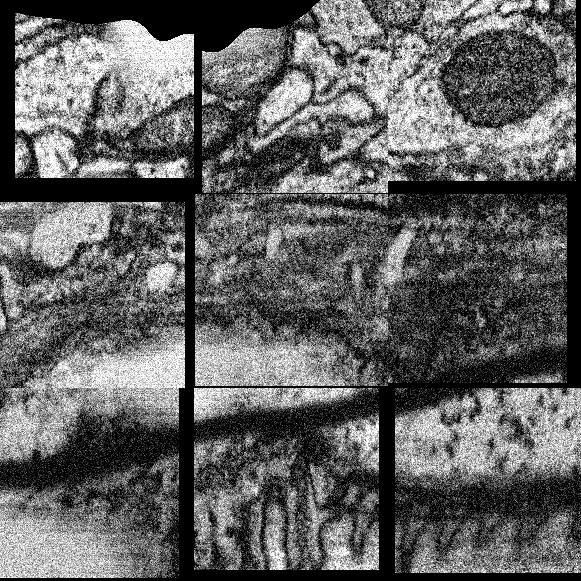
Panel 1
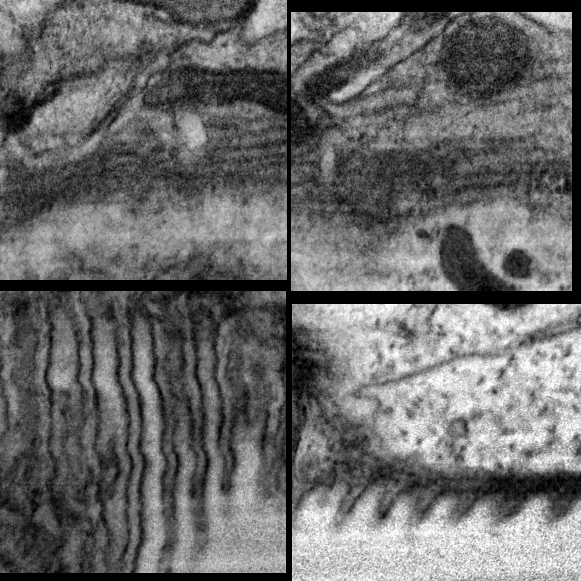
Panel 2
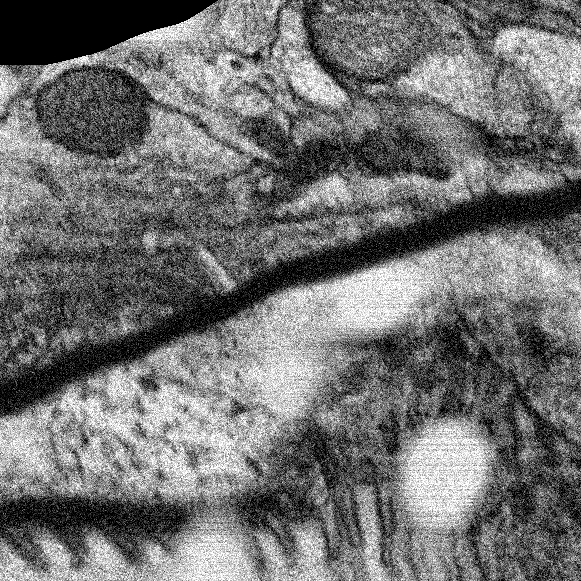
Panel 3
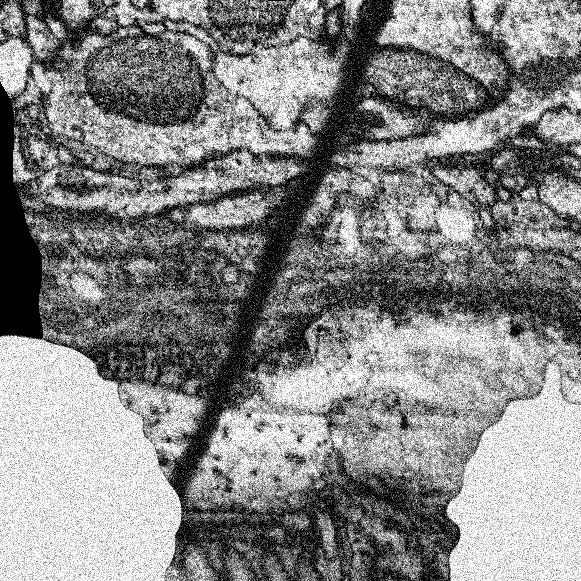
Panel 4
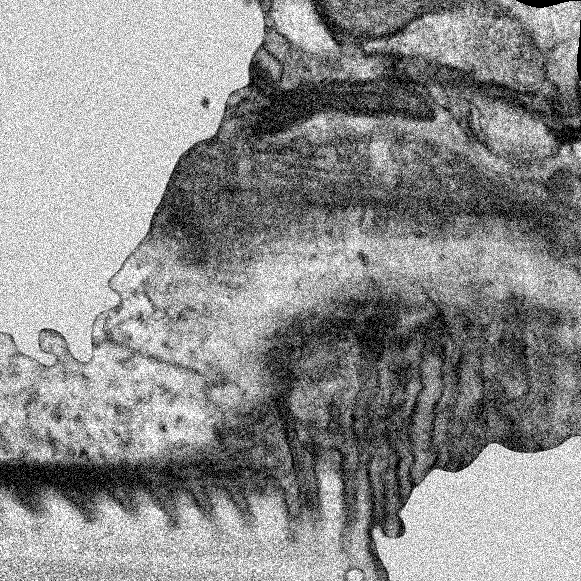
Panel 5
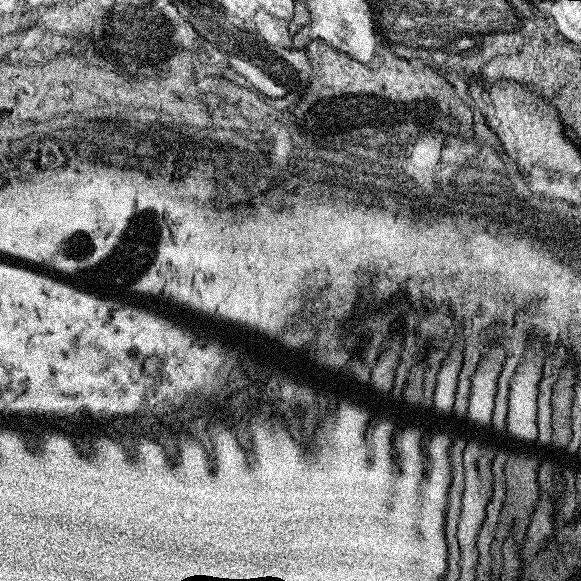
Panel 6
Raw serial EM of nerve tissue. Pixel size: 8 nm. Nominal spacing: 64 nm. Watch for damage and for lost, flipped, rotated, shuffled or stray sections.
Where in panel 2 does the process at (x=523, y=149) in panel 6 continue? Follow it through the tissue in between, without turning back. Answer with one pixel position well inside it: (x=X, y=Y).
(x=79, y=105)

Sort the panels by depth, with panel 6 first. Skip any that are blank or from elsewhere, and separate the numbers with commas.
6, 2, 5, 3, 1, 4

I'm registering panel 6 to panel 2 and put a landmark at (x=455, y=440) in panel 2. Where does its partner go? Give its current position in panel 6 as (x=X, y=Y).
(x=151, y=379)

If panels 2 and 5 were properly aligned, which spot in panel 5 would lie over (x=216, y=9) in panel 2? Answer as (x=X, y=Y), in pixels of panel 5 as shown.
(x=360, y=20)

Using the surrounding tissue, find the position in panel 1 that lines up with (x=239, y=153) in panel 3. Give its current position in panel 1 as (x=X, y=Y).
(x=375, y=141)

